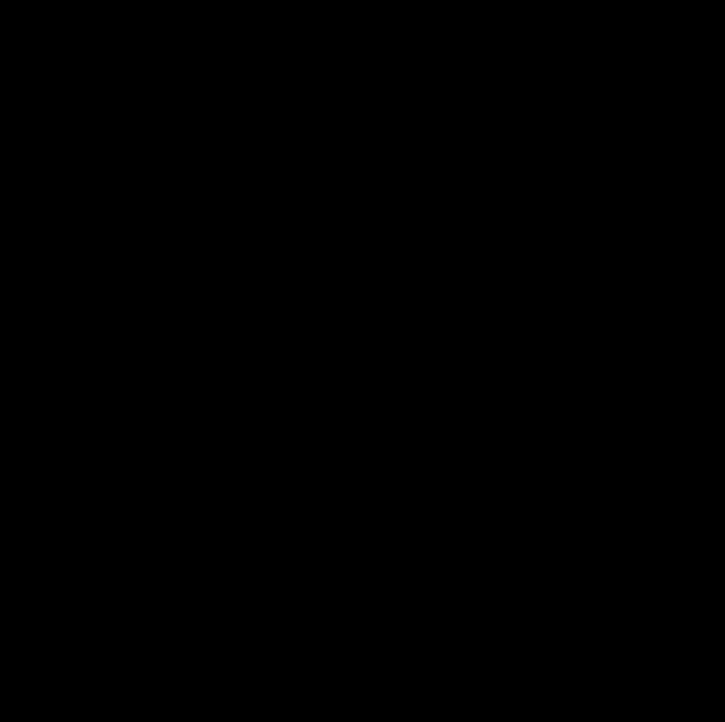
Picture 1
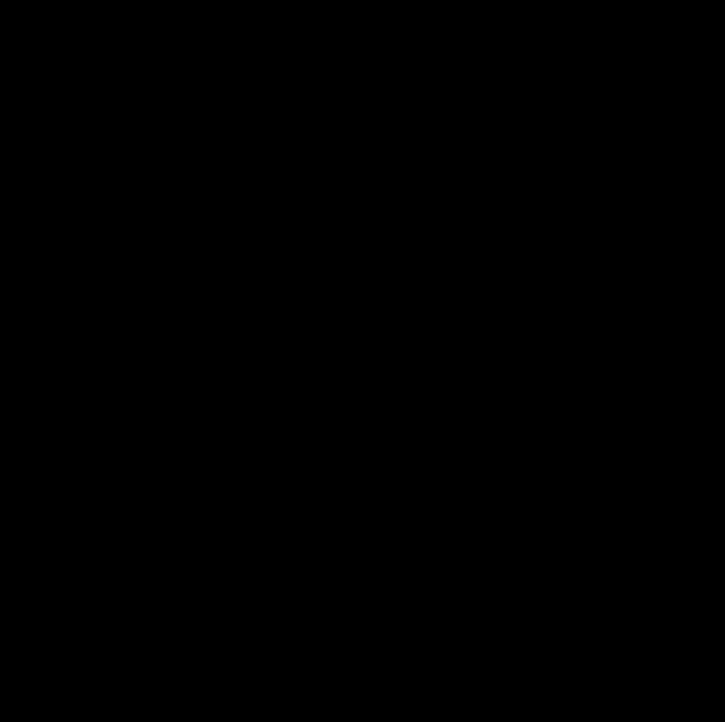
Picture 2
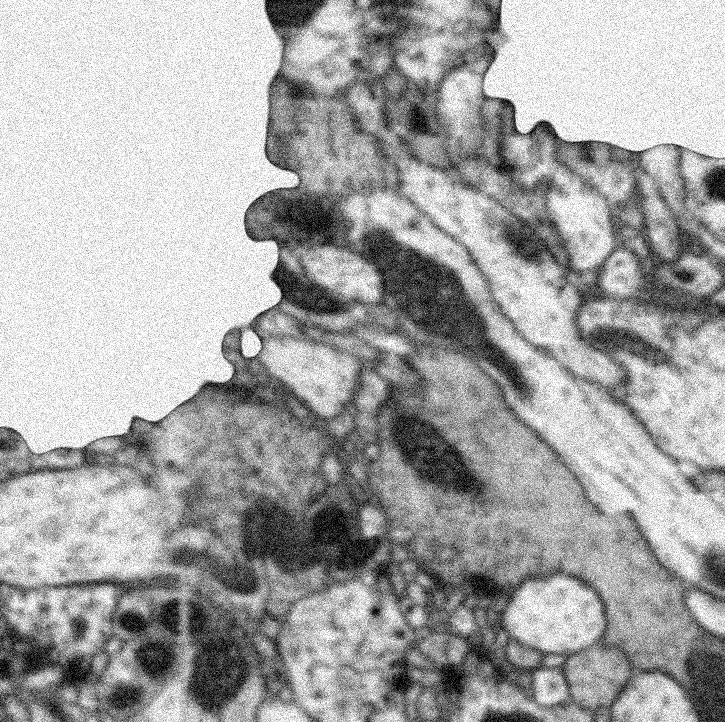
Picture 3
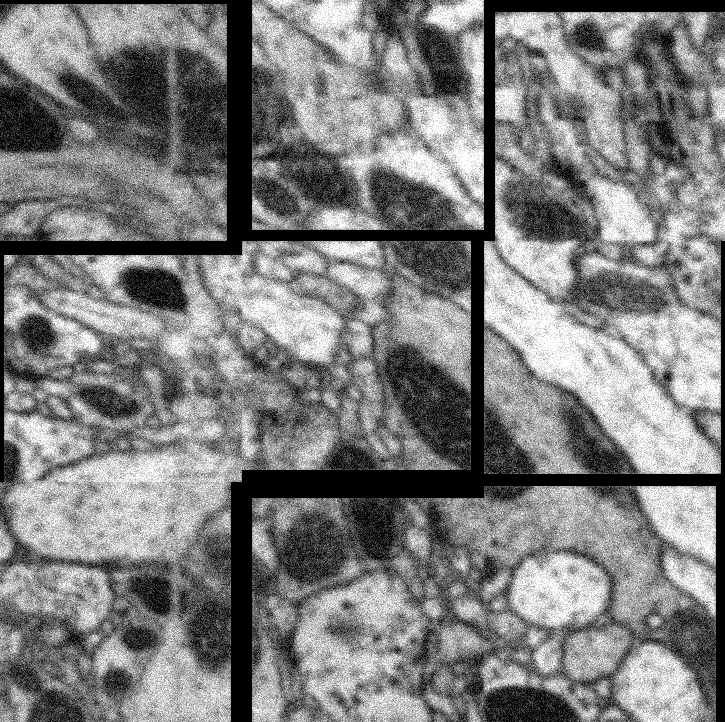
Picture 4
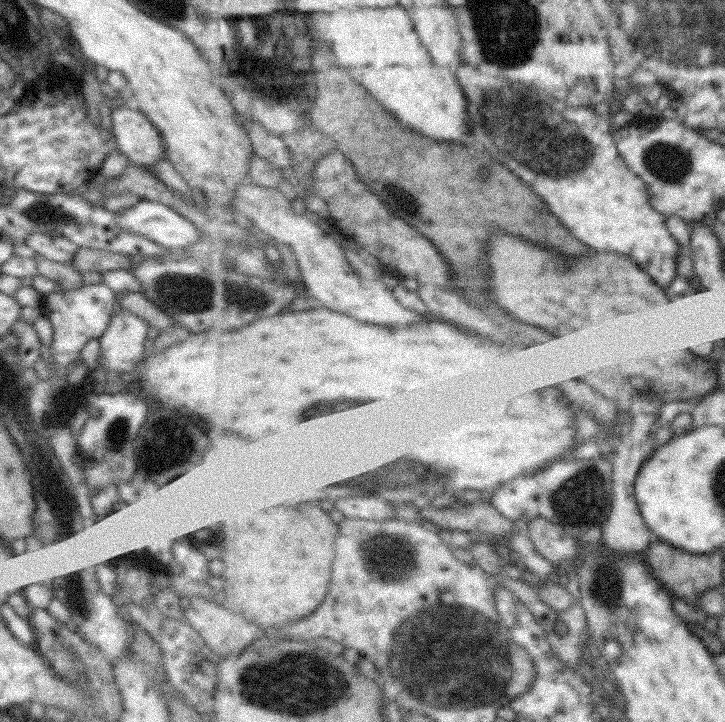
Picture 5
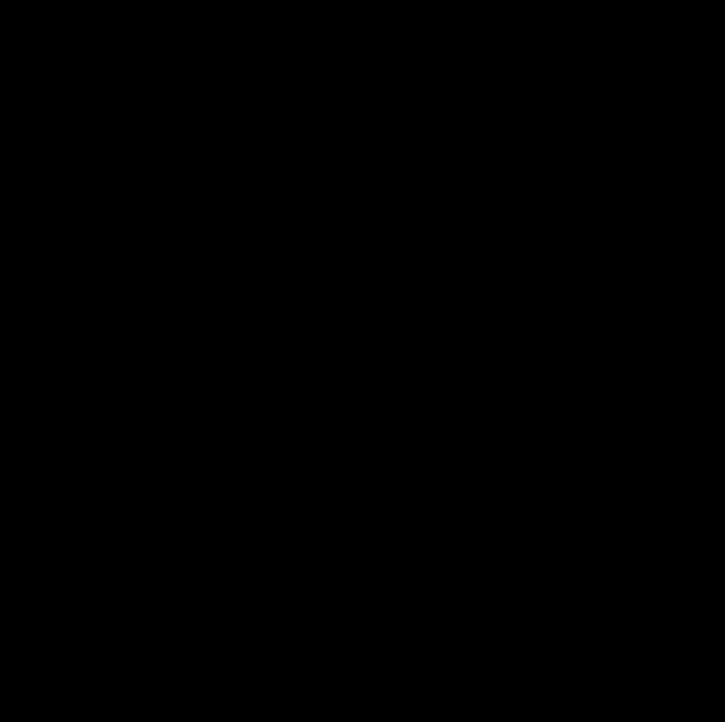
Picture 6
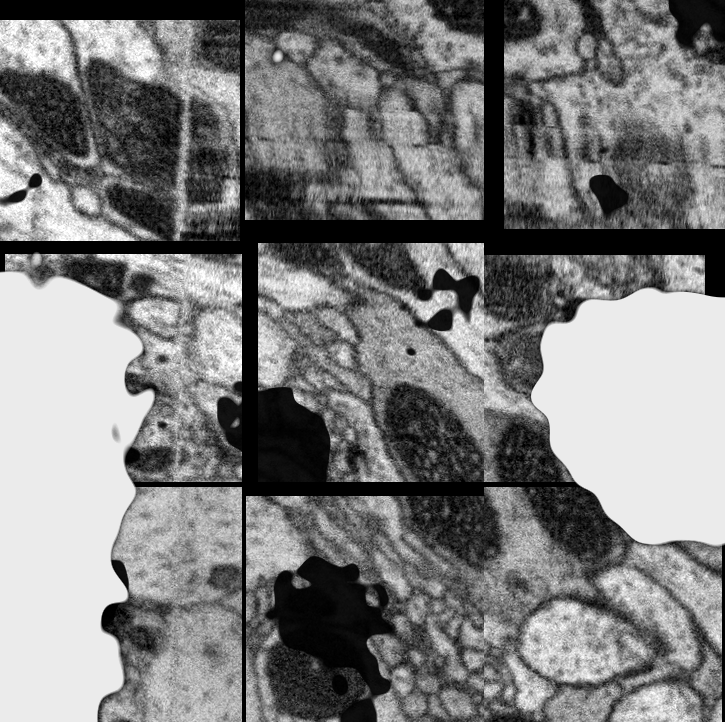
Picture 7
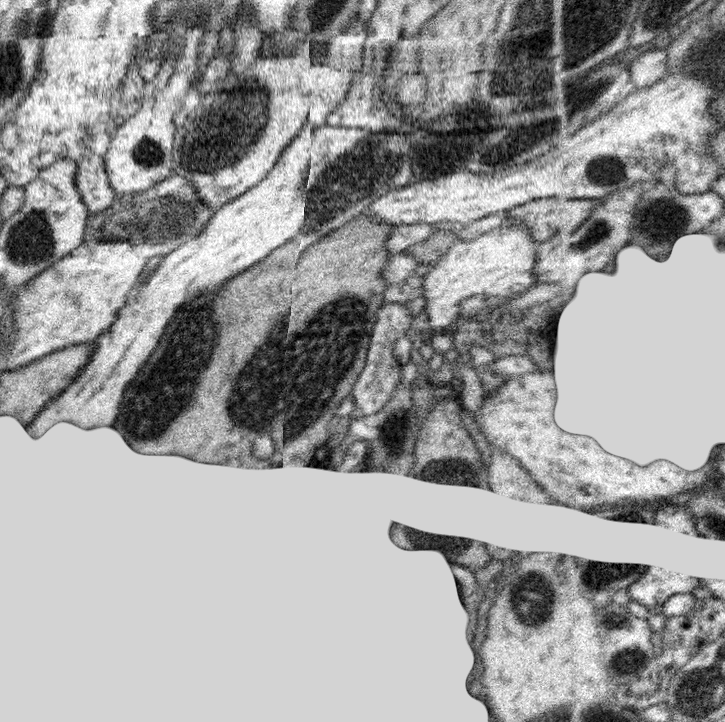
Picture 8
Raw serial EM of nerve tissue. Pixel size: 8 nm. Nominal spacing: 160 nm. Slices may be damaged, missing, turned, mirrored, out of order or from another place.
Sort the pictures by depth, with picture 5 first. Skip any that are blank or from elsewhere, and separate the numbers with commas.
5, 7, 8, 4, 3

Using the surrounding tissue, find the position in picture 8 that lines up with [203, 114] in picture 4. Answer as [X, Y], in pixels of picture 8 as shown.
[527, 63]

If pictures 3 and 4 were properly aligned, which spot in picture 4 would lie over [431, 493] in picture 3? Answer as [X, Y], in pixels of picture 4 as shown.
[445, 453]

